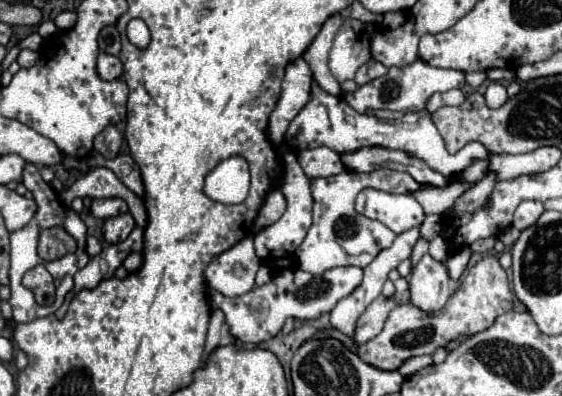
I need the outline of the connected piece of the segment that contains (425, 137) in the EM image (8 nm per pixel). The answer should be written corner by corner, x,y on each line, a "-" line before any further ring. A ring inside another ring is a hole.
315,81
311,83
311,99
309,103
297,113
297,117
289,123
289,129
285,133
285,141
295,149
295,151
303,151
303,149
313,149
313,147
329,147
337,153
345,153
345,151
357,151
361,147
387,147
387,149
401,149
409,155
415,155
419,159
423,159
429,167
433,167
435,171
443,173
445,177
455,177
459,175
467,165
471,165
473,159
485,159
489,157
489,153
485,153
487,149
479,143
479,141
471,141
467,143
463,149
459,149
459,153
451,155
445,149
445,141
439,135
437,127
431,121
431,113
427,109
419,111
419,113
407,113
401,119
393,119
393,121
381,121
373,115
361,115
355,109
351,109
347,105
347,101
343,97
335,97
323,89
319,89
319,85
315,85

